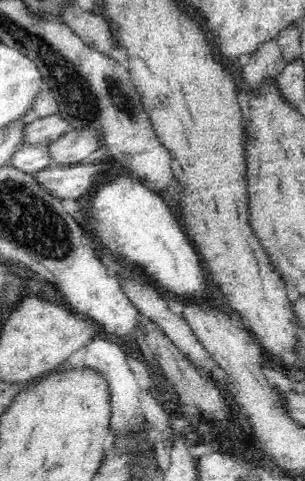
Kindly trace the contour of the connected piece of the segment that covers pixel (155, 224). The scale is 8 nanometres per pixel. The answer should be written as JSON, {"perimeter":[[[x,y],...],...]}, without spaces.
{"perimeter":[[[117,175],[110,178],[107,184],[102,184],[93,199],[93,209],[91,209],[91,225],[95,231],[101,235],[101,244],[111,250],[117,259],[125,258],[143,267],[145,274],[149,274],[159,289],[165,288],[175,290],[177,293],[196,294],[207,292],[207,285],[202,274],[201,260],[189,239],[184,235],[182,227],[179,226],[171,210],[163,201],[161,195],[156,194],[140,179],[132,176]]]}

